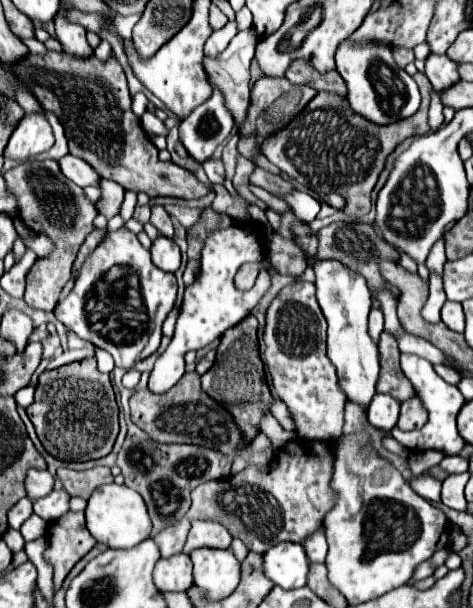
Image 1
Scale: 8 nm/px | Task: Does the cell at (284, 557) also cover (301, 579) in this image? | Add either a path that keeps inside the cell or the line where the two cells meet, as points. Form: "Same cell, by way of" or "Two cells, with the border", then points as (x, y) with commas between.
Same cell, by way of (293, 568)

